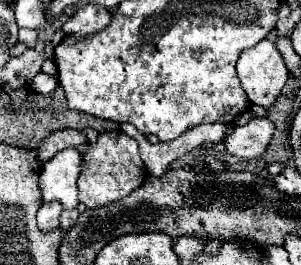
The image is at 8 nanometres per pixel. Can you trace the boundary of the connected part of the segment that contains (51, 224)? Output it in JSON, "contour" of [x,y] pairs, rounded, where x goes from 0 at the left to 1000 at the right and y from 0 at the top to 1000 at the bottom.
{"contour":[[[173,755],[173,762],[146,762],[140,785],[126,792],[126,845],[140,868],[186,868],[193,860],[193,823],[199,823],[199,800],[206,800],[206,770],[193,755]]]}

